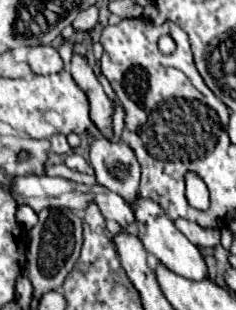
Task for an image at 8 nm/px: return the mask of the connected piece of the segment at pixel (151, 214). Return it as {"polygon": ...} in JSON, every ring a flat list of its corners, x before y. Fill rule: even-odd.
{"polygon":[[138,197,136,201,136,207,134,207,134,213,136,213,136,223,138,223,138,229,140,229,140,241,144,245,144,249,148,253,152,253,164,267,168,267,170,271,174,271,176,275,180,277,186,277,186,279,192,279,192,281,202,281,202,279,208,279,208,267,204,263,204,257,200,255,198,247,192,245,176,227,174,223,166,217,166,213,162,211,162,207,158,207,158,203,150,201,150,199,142,199]]}

